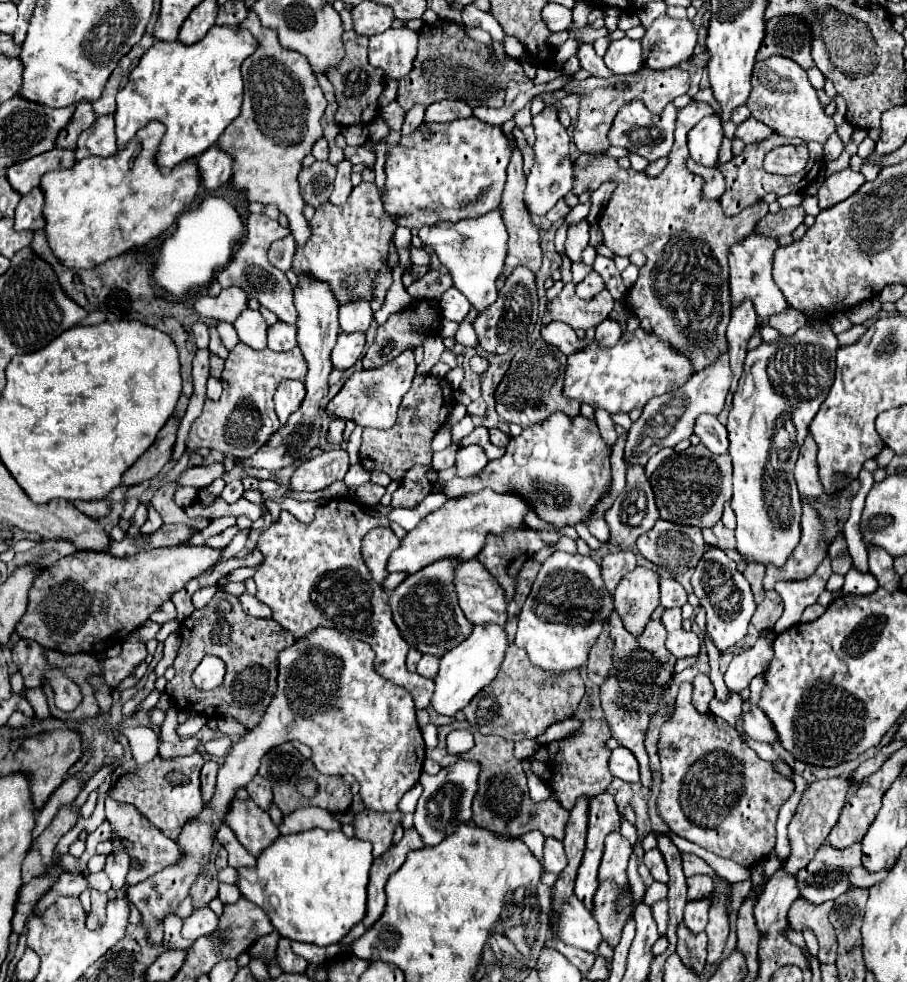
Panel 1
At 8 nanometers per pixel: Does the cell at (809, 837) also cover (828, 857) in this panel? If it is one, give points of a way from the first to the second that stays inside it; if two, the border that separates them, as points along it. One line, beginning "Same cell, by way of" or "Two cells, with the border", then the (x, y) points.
Two cells, with the border (795, 875), (813, 860), (821, 845), (824, 845), (826, 842)

